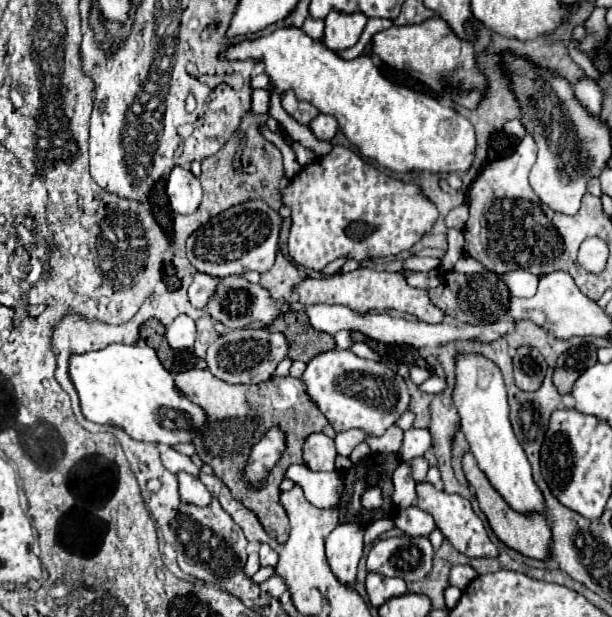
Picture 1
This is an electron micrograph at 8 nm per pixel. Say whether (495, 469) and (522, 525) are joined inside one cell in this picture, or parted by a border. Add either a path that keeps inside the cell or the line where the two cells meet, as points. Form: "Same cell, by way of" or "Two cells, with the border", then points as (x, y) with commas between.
Two cells, with the border (470, 451), (474, 455), (480, 470), (488, 477), (490, 484), (494, 486), (502, 495), (502, 498), (515, 511), (527, 515), (531, 513), (545, 515)

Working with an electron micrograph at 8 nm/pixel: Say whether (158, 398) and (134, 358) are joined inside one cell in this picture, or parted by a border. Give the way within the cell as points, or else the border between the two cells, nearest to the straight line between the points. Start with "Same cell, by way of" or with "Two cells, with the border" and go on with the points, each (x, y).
Same cell, by way of (148, 392)

